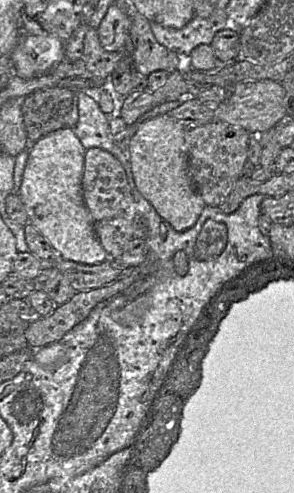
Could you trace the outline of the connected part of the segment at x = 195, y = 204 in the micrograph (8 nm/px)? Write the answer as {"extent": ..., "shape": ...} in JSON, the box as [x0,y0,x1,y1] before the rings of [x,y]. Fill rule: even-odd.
{"extent":[130,114,206,232],"shape":[[[164,114],[140,123],[130,140],[130,163],[137,189],[178,232],[192,227],[206,205],[191,178],[185,132],[176,119]]]}

